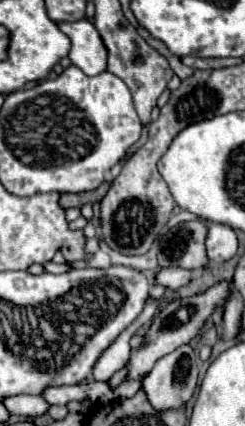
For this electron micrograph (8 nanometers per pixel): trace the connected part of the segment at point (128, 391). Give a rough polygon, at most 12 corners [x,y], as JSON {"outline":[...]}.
{"outline":[[127,379],[113,391],[117,399],[129,399],[143,379]]}

